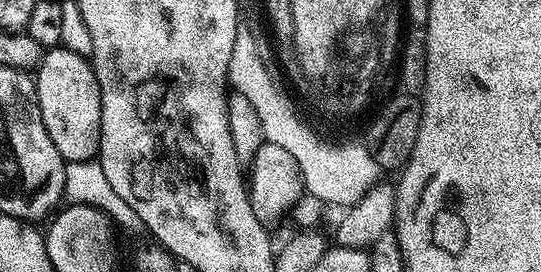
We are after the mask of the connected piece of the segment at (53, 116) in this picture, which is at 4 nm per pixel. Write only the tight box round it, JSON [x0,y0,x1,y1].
[33,47,101,162]

